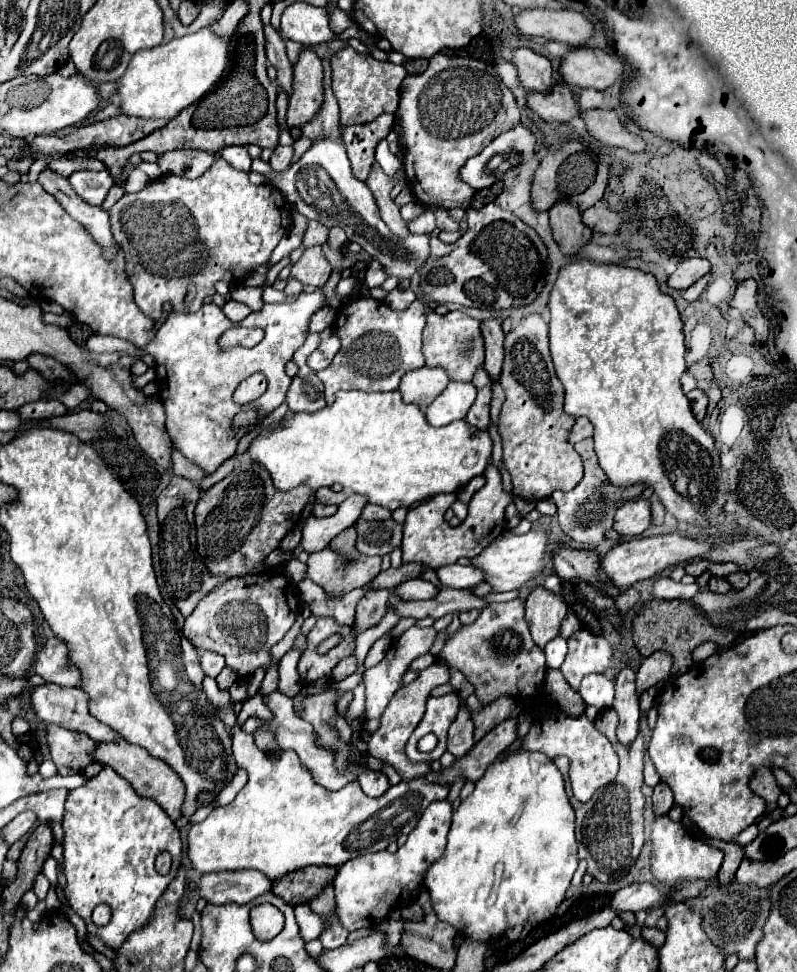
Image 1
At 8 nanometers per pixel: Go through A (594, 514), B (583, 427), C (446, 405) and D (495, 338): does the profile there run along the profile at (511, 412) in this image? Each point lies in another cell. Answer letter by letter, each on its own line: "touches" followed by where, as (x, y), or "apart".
A: touches (582, 473)
B: touches (569, 433)
C: apart
D: touches (504, 357)

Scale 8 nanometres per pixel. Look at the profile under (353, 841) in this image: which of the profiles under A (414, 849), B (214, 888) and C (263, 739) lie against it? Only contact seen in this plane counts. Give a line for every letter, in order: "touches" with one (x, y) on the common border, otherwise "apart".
A: touches (423, 812)
B: touches (239, 870)
C: touches (258, 746)

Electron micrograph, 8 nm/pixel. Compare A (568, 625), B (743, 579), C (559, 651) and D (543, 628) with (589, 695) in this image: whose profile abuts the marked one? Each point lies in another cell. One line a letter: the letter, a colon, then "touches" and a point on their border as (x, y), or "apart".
A: apart
B: apart
C: apart
D: apart

